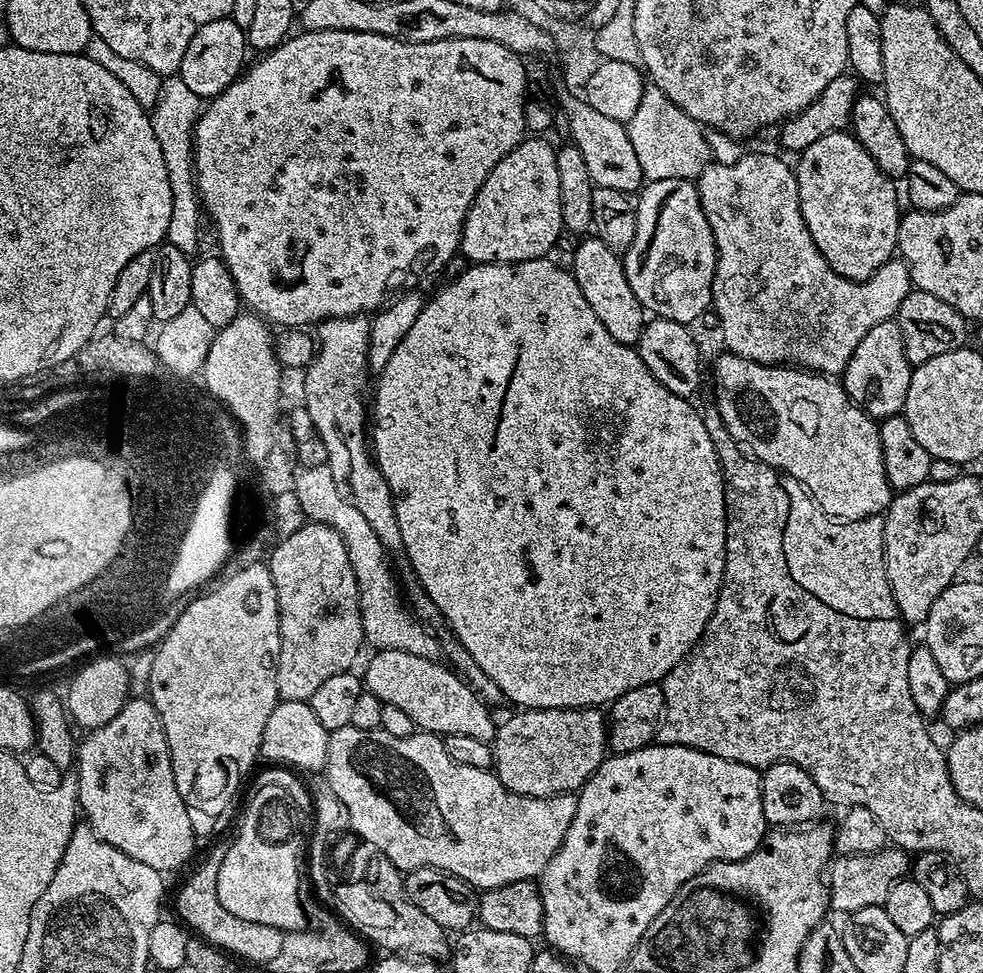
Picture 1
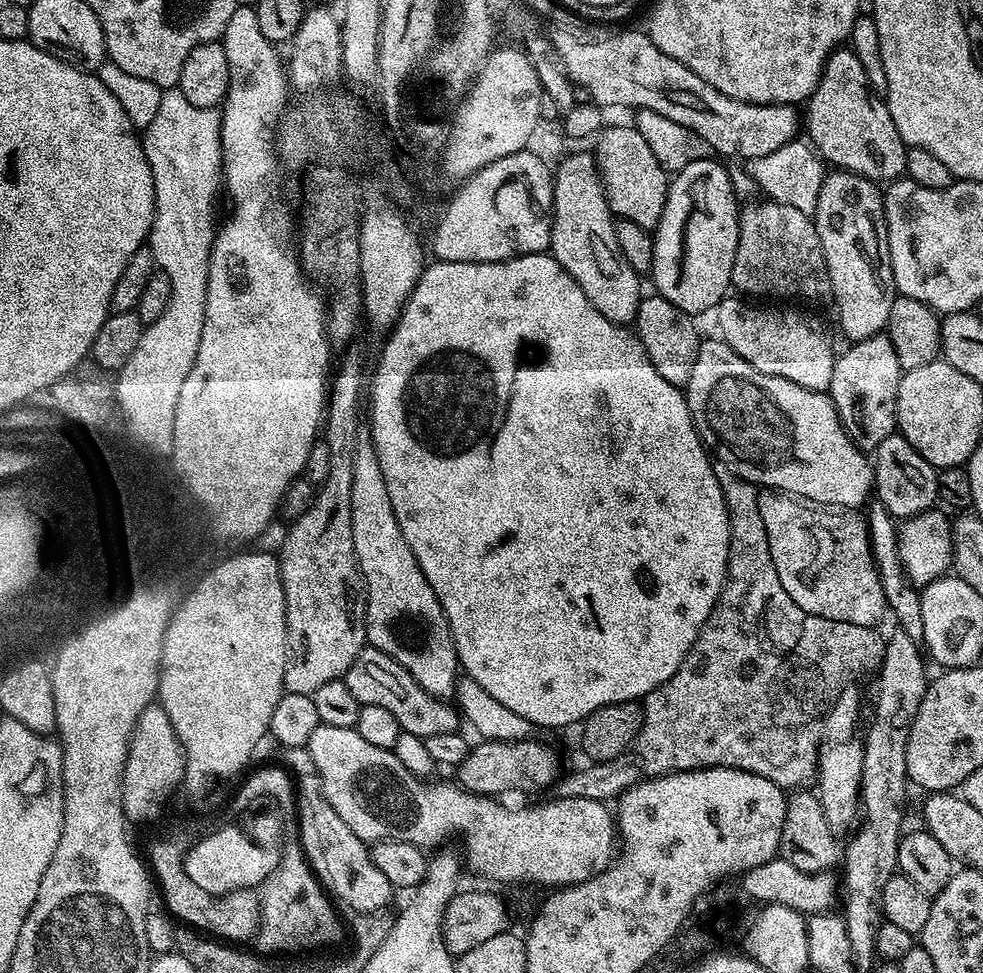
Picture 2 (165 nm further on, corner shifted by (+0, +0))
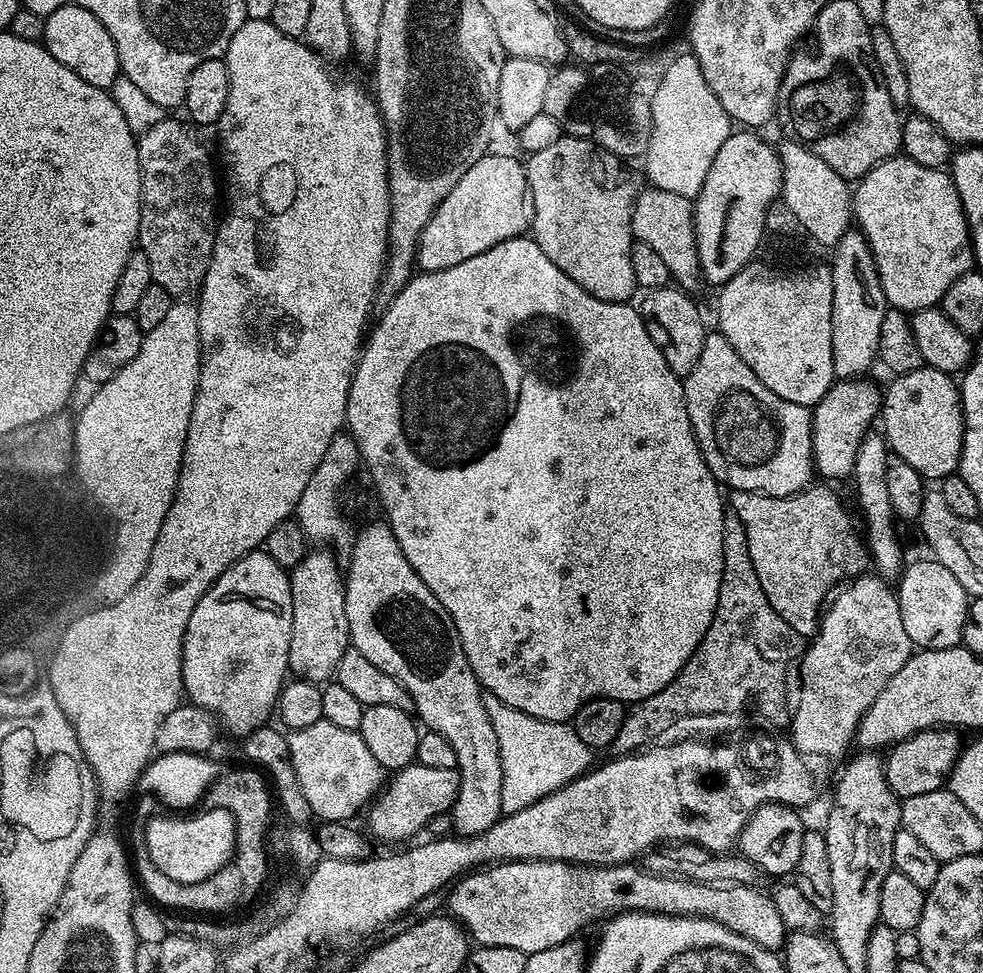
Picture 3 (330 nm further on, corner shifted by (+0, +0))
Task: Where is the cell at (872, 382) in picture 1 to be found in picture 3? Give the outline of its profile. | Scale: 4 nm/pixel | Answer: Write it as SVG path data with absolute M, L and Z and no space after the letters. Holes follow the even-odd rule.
M857 378L854 380L836 380L835 383L832 385L832 389L830 389L829 392L821 398L821 400L814 405L814 407L811 409L812 414L812 463L814 465L815 471L817 473L820 472L822 475L825 476L823 479L828 482L836 482L832 480L844 480L846 481L853 475L853 470L855 466L855 459L858 455L858 448L860 445L862 445L862 442L864 440L864 437L867 436L867 434L871 433L873 431L874 426L872 426L872 423L877 423L878 417L881 415L882 412L882 388L881 385L871 384L870 381L868 381L868 378Z

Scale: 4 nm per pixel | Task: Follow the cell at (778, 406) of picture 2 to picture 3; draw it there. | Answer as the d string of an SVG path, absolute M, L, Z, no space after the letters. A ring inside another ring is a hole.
M719 330L709 331L705 335L702 354L698 354L698 366L694 366L694 370L683 377L683 382L686 410L690 414L700 453L721 485L729 484L729 489L737 492L792 496L795 492L803 492L813 483L812 414L809 405L786 402L786 398L778 398L774 390L762 386L754 370L742 362L734 346L730 346L730 342Z

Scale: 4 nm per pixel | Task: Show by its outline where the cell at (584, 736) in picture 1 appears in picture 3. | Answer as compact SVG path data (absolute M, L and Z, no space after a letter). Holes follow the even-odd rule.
M413 762L399 769L393 776L396 777L393 780L391 777L383 785L382 791L366 809L368 828L380 840L411 841L415 832L427 829L432 818L447 813L458 798L460 773L456 768L433 770L430 766Z

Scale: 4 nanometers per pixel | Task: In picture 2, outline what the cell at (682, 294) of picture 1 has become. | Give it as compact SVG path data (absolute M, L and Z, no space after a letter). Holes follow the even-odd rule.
M708 159L692 161L671 177L666 206L652 237L653 289L693 318L699 317L699 312L711 313L729 295L740 233L742 208L739 203L736 205L732 180L719 159Z

